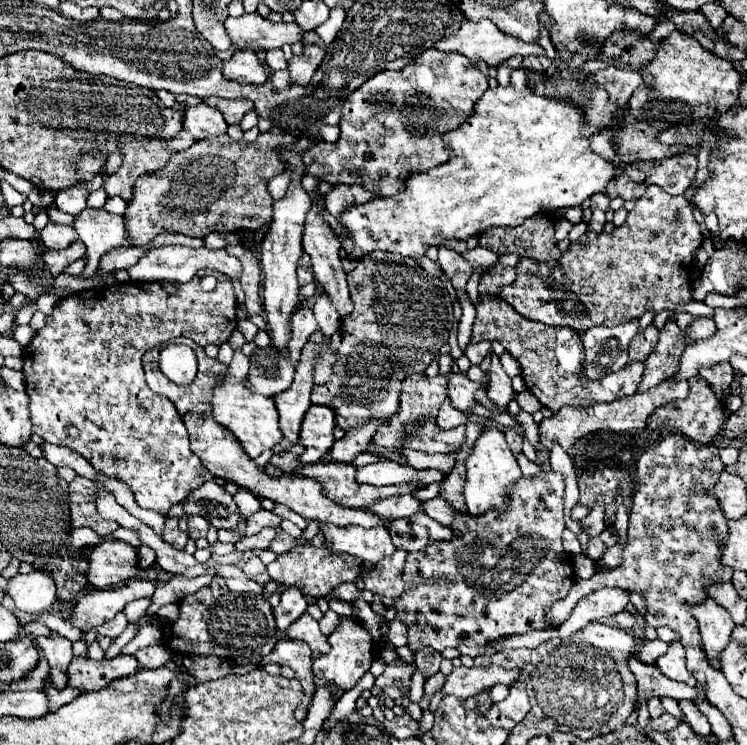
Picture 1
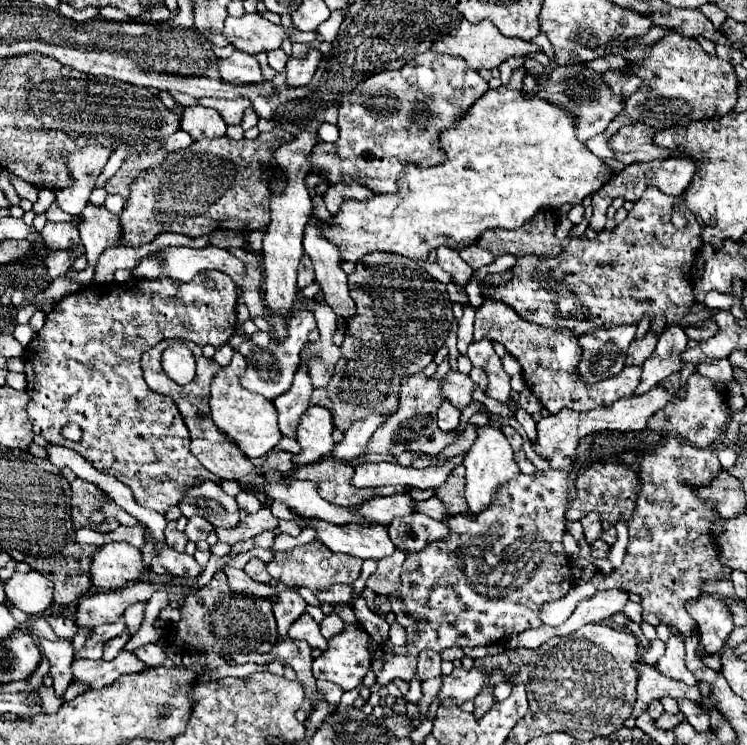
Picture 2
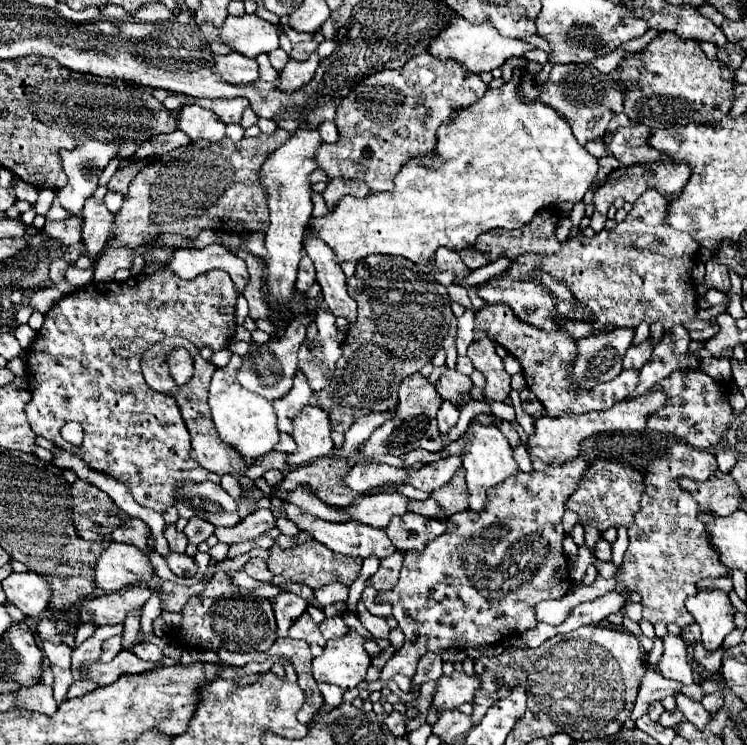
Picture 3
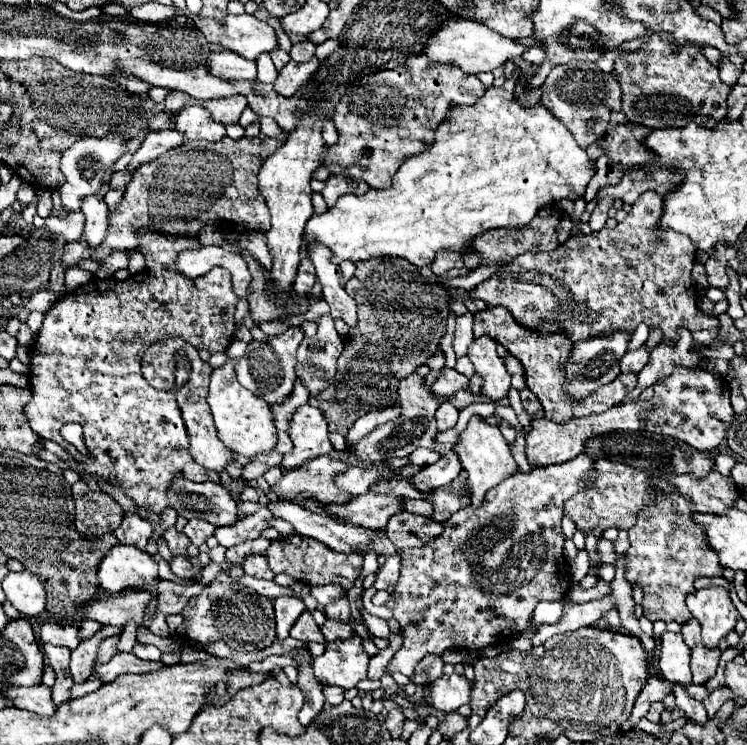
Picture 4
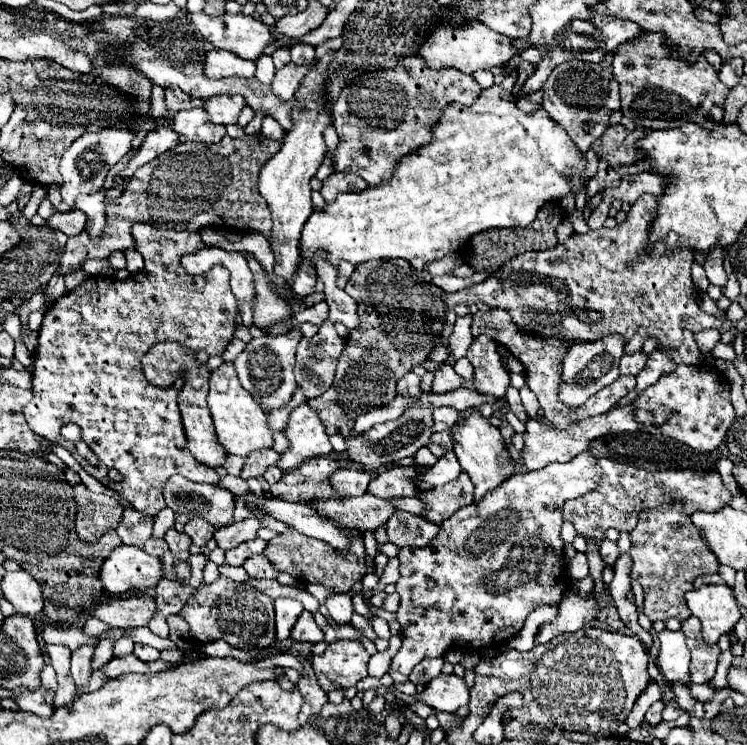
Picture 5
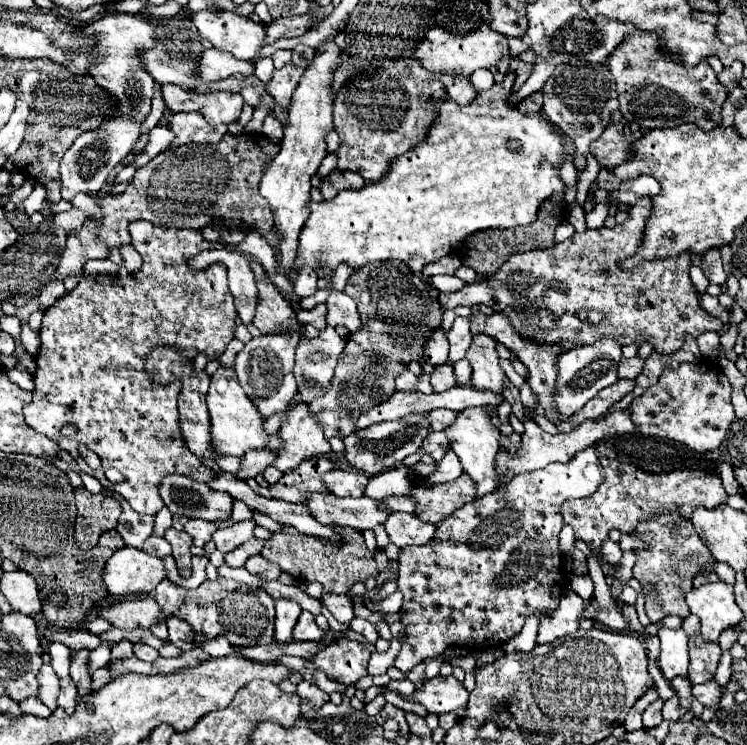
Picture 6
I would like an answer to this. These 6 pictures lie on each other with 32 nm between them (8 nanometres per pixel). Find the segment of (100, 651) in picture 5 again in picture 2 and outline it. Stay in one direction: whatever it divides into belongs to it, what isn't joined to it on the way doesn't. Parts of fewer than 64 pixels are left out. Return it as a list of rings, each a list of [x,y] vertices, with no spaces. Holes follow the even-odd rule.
[[[124,630],[120,636],[108,640],[108,644],[104,646],[104,658],[106,658],[106,660],[112,660],[112,658],[124,648],[124,644],[126,644],[128,640],[130,640],[130,632],[128,632],[128,630]]]

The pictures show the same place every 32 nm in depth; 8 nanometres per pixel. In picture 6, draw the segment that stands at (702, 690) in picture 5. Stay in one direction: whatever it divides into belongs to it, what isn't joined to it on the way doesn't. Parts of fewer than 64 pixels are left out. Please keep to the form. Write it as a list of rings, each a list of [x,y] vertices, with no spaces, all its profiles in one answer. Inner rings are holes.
[[[712,680],[712,682],[704,682],[700,686],[692,686],[692,694],[704,706],[712,706],[712,704],[718,702],[718,696],[722,694],[722,688]]]

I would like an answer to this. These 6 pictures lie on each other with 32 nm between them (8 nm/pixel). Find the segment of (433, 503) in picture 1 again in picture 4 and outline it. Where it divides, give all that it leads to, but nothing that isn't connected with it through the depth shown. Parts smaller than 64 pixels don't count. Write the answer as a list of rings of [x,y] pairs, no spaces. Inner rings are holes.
[[[404,500],[404,508],[408,512],[422,514],[422,516],[432,516],[432,512],[434,512],[434,506],[430,500]]]

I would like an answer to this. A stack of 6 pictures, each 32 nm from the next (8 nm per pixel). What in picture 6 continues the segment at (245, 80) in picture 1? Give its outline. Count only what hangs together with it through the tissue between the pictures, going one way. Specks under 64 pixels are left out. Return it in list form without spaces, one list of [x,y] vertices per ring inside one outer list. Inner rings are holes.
[[[210,48],[210,50],[204,50],[198,72],[204,80],[222,80],[222,78],[228,78],[232,74],[252,76],[254,64],[246,62],[246,60],[238,60],[230,52]]]

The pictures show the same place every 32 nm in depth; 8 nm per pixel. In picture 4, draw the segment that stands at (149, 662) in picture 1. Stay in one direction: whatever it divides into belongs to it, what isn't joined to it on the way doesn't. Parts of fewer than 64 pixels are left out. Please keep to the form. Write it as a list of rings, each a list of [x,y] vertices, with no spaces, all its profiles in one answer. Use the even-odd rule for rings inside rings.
[[[134,644],[134,650],[132,650],[138,658],[142,658],[142,660],[154,660],[154,662],[158,662],[160,660],[160,656],[162,656],[162,652],[156,648],[156,646],[148,646],[148,644]]]

